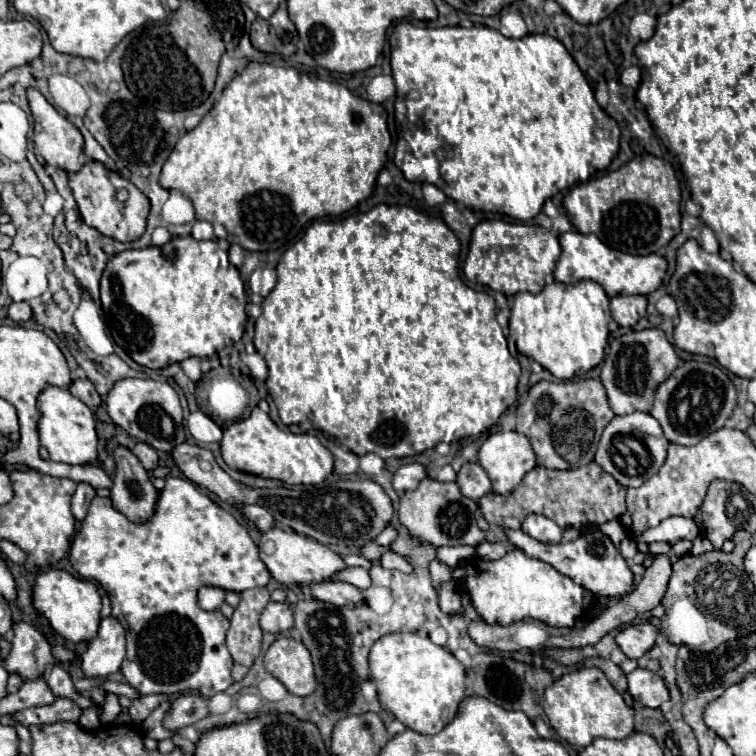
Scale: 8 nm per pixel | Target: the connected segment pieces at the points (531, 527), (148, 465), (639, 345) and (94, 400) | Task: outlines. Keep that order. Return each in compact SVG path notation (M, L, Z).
M529 514L521 530L539 542L553 542L553 544L561 542L561 534L563 534L563 530L543 514Z
M137 442L135 444L135 448L133 448L133 452L137 454L137 458L141 460L141 464L145 466L145 470L155 470L157 468L157 450L155 448L151 448L149 444L145 444L145 442Z
M649 328L641 332L627 332L621 338L615 338L609 346L609 354L605 356L601 382L607 390L607 398L611 398L611 410L617 416L631 414L633 410L651 412L657 386L667 380L679 366L679 356L675 348L669 344L667 336L659 328Z
M77 378L77 380L73 380L71 386L69 386L69 392L71 392L73 396L77 396L81 402L85 402L91 410L95 410L95 408L101 404L101 396L97 394L93 382L87 380L87 378L83 378L83 380Z

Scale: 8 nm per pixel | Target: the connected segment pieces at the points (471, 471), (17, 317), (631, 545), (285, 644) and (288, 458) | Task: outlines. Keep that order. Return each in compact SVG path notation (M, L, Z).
M463 464L457 472L457 486L461 488L463 496L479 500L491 492L491 482L487 472L479 464Z
M13 302L11 306L9 306L9 318L11 320L15 320L15 322L27 322L29 318L31 318L31 306L27 304L27 302Z
M629 537L622 540L619 551L626 560L633 559L639 552L637 543Z
M277 638L263 656L265 668L295 696L309 696L315 690L311 654L293 638Z
M259 408L251 410L249 418L233 422L221 440L221 456L233 470L249 472L261 478L275 478L285 484L321 484L333 472L333 456L313 434L283 432Z

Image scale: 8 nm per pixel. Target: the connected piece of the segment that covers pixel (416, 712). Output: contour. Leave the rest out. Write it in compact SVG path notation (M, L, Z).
M387 634L379 638L369 654L371 680L377 686L377 696L381 708L391 712L401 724L419 732L419 734L439 734L457 714L459 702L465 698L465 668L457 662L457 658L441 646L435 646L427 636L421 634Z

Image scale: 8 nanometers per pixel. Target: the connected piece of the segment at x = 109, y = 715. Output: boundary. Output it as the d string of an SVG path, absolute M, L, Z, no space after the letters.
M107 694L107 700L105 700L103 712L101 712L101 722L103 722L103 724L115 722L115 718L119 716L119 712L121 712L121 706L119 706L119 702L117 702L117 696Z

